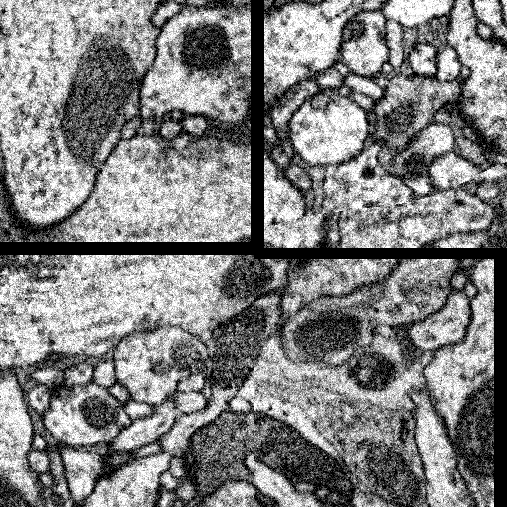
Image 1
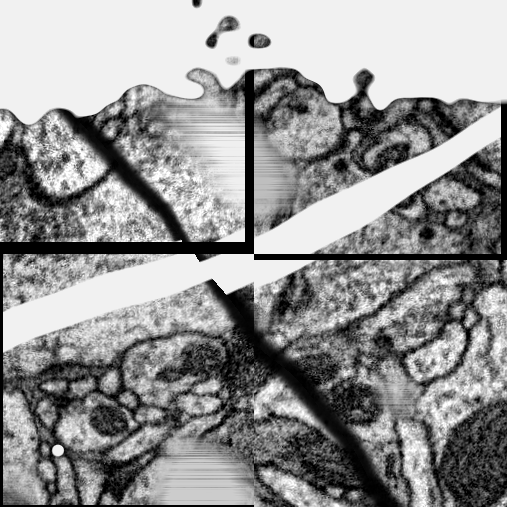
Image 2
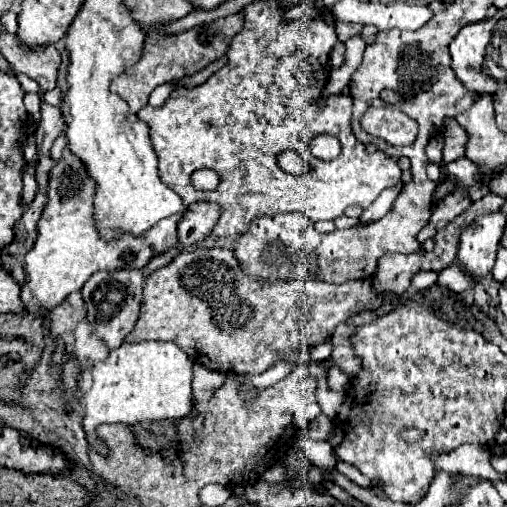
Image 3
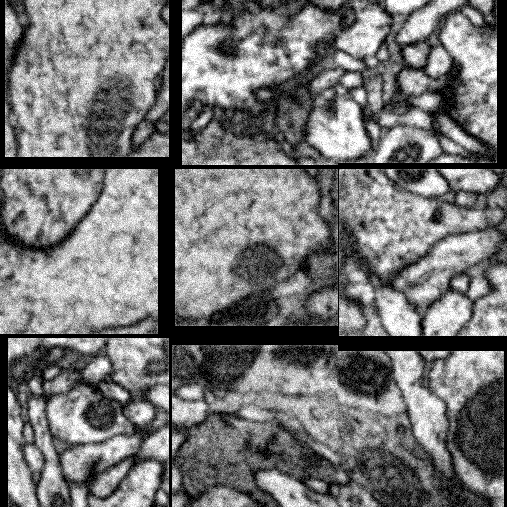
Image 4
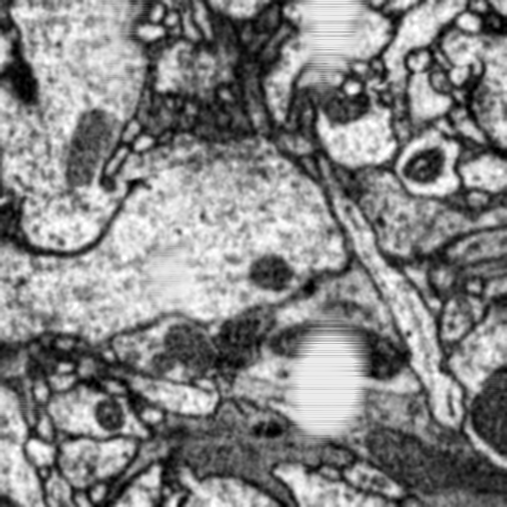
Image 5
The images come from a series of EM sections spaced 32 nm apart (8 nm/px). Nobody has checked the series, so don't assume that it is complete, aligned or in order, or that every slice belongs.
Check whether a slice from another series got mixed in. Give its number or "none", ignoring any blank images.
3

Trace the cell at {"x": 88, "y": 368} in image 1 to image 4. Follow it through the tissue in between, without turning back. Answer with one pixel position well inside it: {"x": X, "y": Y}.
{"x": 69, "y": 378}

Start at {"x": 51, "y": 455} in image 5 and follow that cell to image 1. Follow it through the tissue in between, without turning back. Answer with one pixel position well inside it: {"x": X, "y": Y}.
{"x": 40, "y": 461}

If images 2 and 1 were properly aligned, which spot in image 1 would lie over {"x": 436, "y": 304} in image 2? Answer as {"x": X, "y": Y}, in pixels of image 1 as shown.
{"x": 439, "y": 276}

